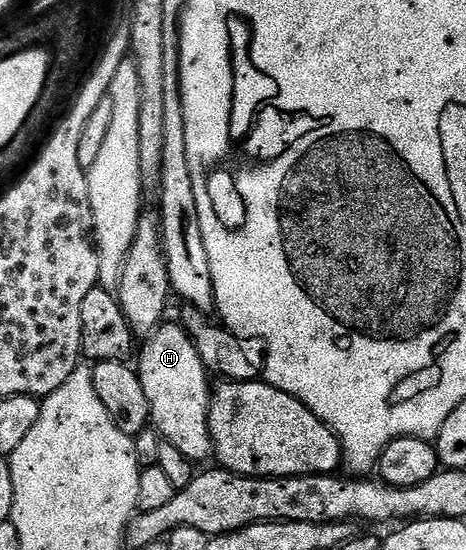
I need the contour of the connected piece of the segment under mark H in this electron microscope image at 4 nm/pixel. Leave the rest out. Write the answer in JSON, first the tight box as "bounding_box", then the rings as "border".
{"bounding_box":[138,320,214,464],"border":[[[168,320],[157,326],[156,331],[147,335],[143,342],[138,350],[138,373],[142,380],[142,389],[146,391],[146,400],[150,400],[151,425],[163,441],[174,444],[174,448],[178,448],[178,452],[182,452],[182,456],[186,456],[194,464],[211,459],[214,451],[208,427],[208,406],[212,403],[210,385],[208,386],[210,375],[198,356],[198,348],[192,342],[192,337],[185,332],[183,325],[176,323],[175,326]]]}

